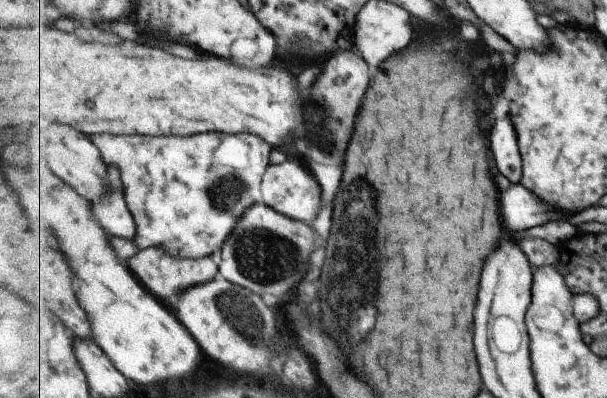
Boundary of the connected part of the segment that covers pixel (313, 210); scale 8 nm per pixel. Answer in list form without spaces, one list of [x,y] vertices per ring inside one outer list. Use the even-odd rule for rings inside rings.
[[[289,160],[289,162],[285,161],[276,165],[269,164],[269,168],[261,180],[261,194],[263,194],[263,204],[266,206],[271,206],[273,210],[277,210],[288,218],[309,225],[319,216],[319,212],[324,210],[326,204],[321,186],[308,170],[305,162],[297,163]]]

